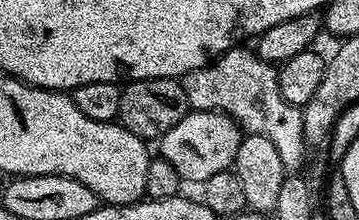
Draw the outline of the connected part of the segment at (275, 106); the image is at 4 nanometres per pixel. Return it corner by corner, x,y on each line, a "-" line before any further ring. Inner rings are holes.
234,46
203,68
196,68
180,78
190,110
215,110
225,113
248,134
270,139
286,172
295,173
304,159
307,146
303,135
302,108
287,103
279,89
276,66
258,57
244,46

